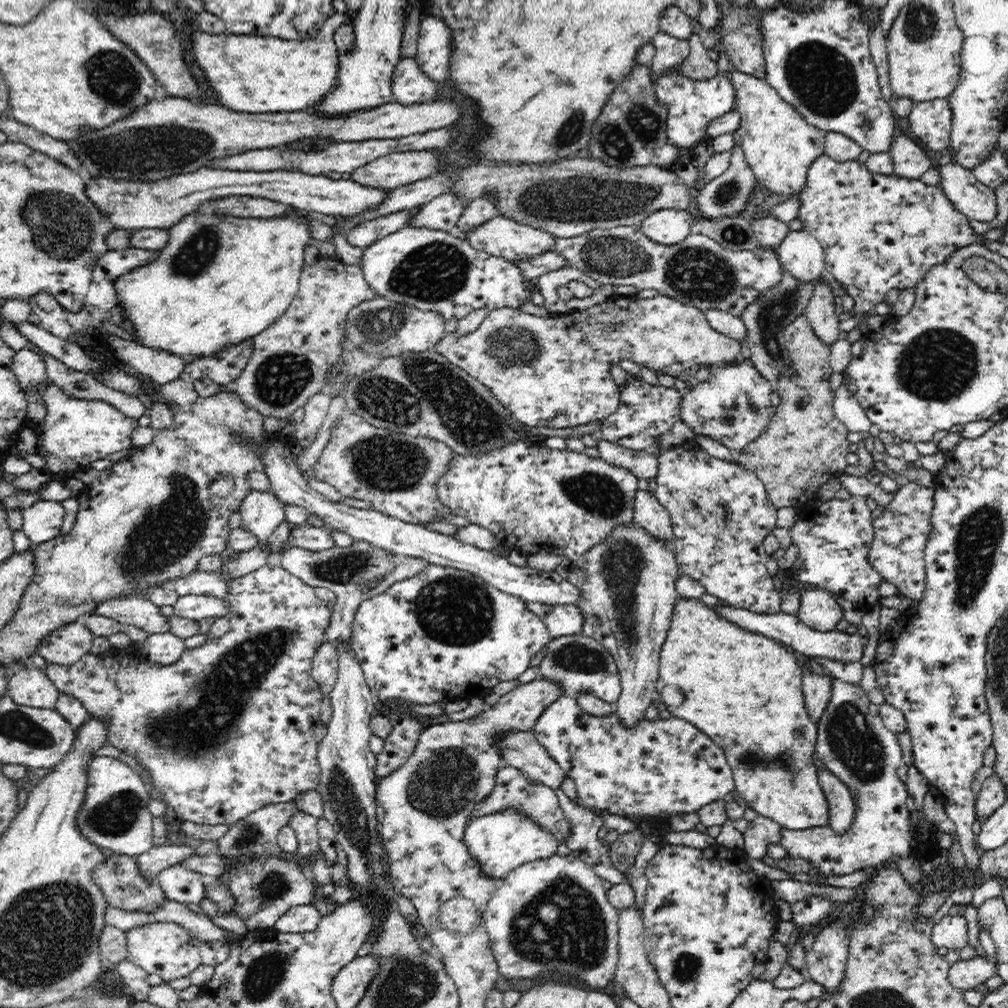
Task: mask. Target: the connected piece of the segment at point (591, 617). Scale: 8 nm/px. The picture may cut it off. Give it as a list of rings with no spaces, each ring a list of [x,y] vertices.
[[[633,522],[614,526],[602,542],[568,565],[566,581],[576,585],[580,591],[576,607],[584,615],[581,632],[606,648],[618,668],[621,692],[614,704],[614,716],[619,719],[624,729],[631,729],[640,724],[644,720],[645,712],[653,704],[652,694],[657,690],[662,644],[666,641],[670,628],[673,606],[680,598],[676,580],[682,574],[672,540],[660,540]]]

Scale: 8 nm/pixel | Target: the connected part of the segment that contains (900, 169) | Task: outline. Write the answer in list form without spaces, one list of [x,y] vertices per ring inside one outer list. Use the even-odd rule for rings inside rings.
[[[899,135],[892,141],[889,153],[895,175],[907,180],[918,180],[931,168],[931,160],[926,152],[906,135]]]

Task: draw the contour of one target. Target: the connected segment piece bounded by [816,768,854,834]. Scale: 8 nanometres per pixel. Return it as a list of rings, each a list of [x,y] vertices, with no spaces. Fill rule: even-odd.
[[[817,769],[819,786],[828,803],[829,825],[838,834],[850,828],[854,816],[854,799],[849,789],[827,769]]]

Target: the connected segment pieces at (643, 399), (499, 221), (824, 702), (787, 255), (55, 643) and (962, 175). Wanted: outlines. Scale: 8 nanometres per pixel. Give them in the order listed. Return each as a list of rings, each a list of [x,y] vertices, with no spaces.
[[[631,377],[628,385],[621,388],[621,403],[617,411],[607,419],[601,420],[602,429],[593,437],[609,440],[632,450],[652,450],[654,438],[670,430],[674,422],[680,420],[681,396],[682,392],[673,387],[652,386],[642,379]]]
[[[498,214],[490,219],[474,229],[462,233],[462,237],[479,251],[513,262],[518,260],[520,256],[536,256],[536,254],[542,254],[542,252],[548,252],[555,248],[557,238],[548,232],[518,223],[503,214]]]
[[[804,674],[802,678],[802,695],[804,695],[805,710],[815,724],[819,721],[828,705],[831,680],[816,674]]]
[[[789,231],[782,243],[773,249],[783,270],[802,282],[812,282],[825,274],[825,250],[808,232]]]
[[[80,620],[62,624],[44,637],[37,653],[48,665],[74,666],[86,654],[91,653],[93,634]]]
[[[942,161],[937,170],[941,181],[939,187],[958,212],[983,223],[996,218],[995,190],[978,182],[971,170],[947,161]]]

